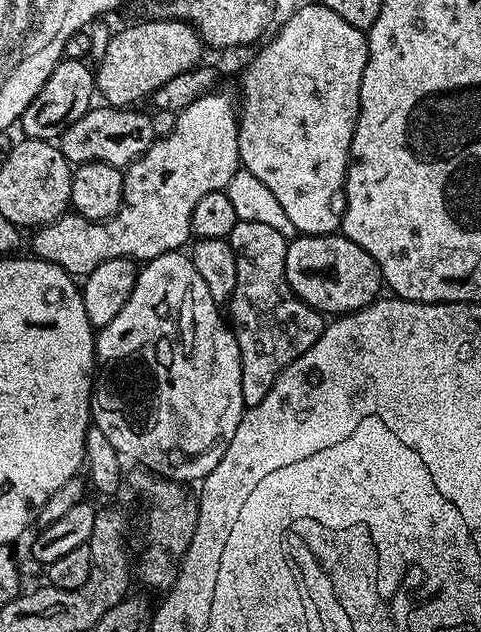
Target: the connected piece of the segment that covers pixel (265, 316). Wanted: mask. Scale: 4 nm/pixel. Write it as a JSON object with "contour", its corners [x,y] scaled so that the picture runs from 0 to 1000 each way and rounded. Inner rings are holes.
{"contour":[[[495,348],[472,380],[493,405],[489,460],[472,478],[472,495],[476,489],[480,525],[501,563],[505,638],[516,644],[547,638],[547,625],[563,619],[572,600],[663,536],[680,508],[624,476],[597,448],[593,405],[601,389],[588,372],[553,354]]]}

